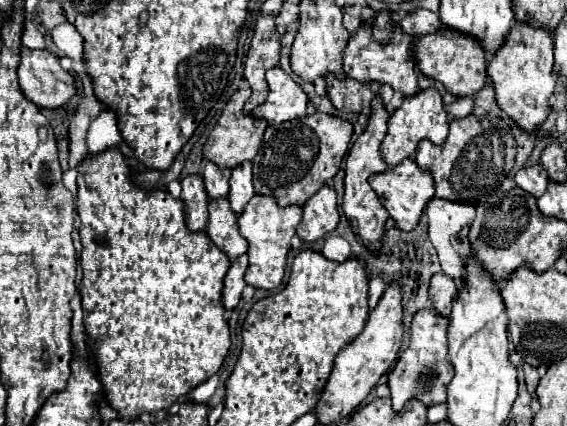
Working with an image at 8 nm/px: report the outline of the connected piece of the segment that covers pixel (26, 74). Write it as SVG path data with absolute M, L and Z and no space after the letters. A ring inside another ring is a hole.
M21 48L19 56L21 56L21 62L17 68L17 76L19 76L19 86L25 94L25 98L29 98L31 102L35 102L41 108L59 108L71 96L75 96L73 76L59 66L59 58L55 54L51 54L49 50Z

